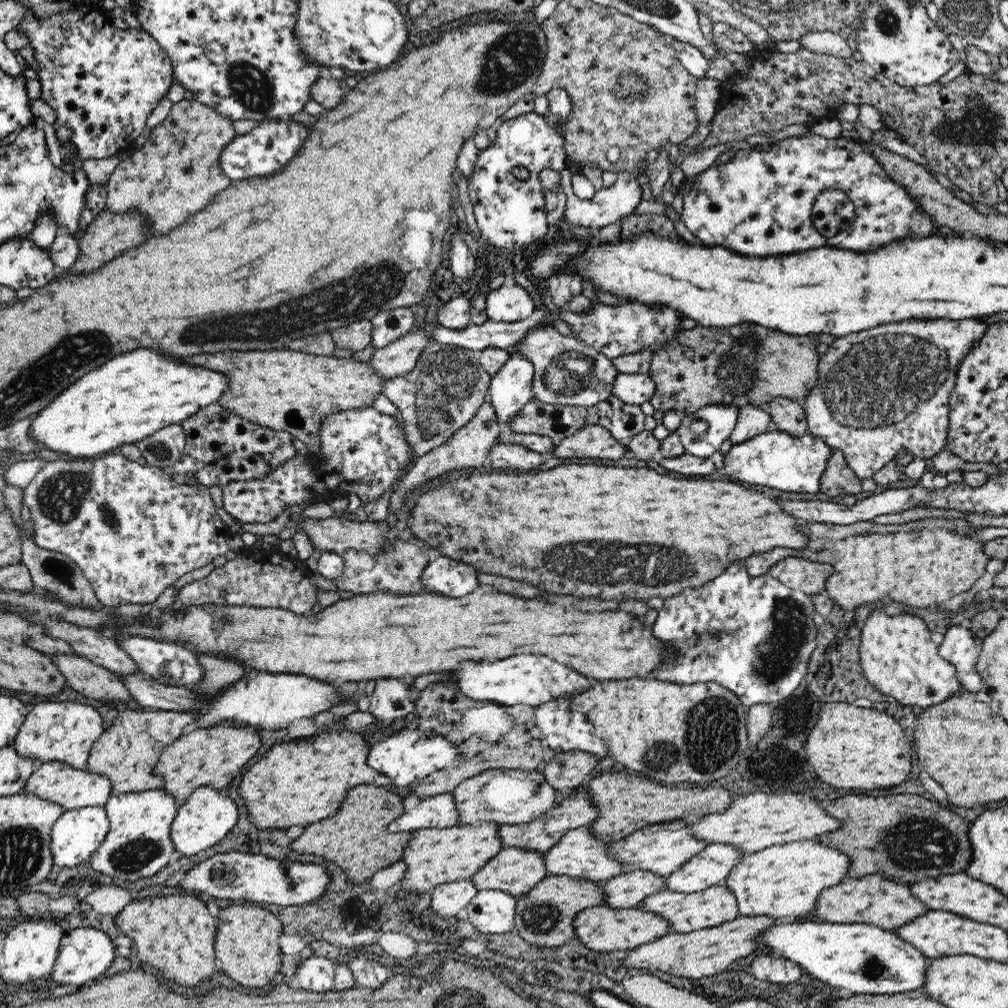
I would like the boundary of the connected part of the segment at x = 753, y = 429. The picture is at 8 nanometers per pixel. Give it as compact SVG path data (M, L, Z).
M746 405L738 413L736 425L729 436L732 445L746 442L754 436L768 432L771 417L760 407Z

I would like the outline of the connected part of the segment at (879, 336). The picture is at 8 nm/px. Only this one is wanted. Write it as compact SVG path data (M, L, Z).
M910 320L836 338L821 355L818 380L806 399L807 428L832 449L839 448L860 478L884 468L902 448L916 458L930 458L945 449L950 399L961 360L985 335L988 324L978 320Z

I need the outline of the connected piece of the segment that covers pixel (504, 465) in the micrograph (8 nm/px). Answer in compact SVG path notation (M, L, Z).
M498 443L489 452L490 466L497 472L532 470L545 462L547 456L534 452L520 444Z

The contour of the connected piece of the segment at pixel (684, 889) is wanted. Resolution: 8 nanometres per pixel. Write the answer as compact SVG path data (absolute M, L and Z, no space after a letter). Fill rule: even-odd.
M707 844L706 848L690 856L680 868L664 877L664 886L672 892L691 893L720 885L742 854L732 845Z

